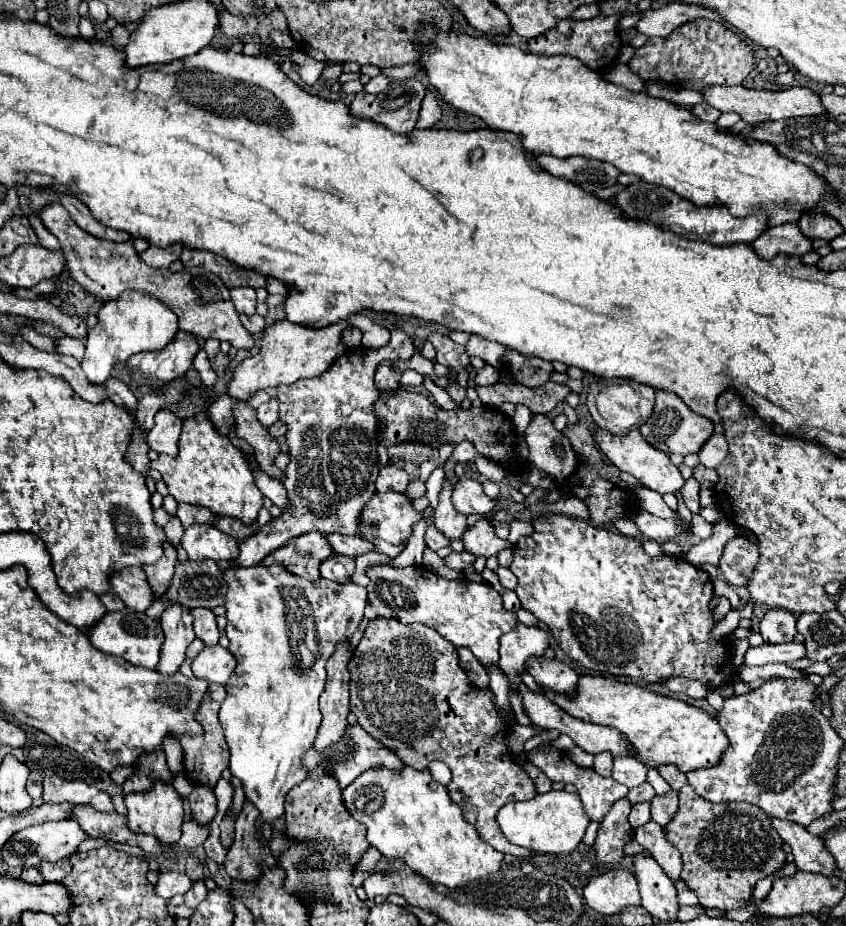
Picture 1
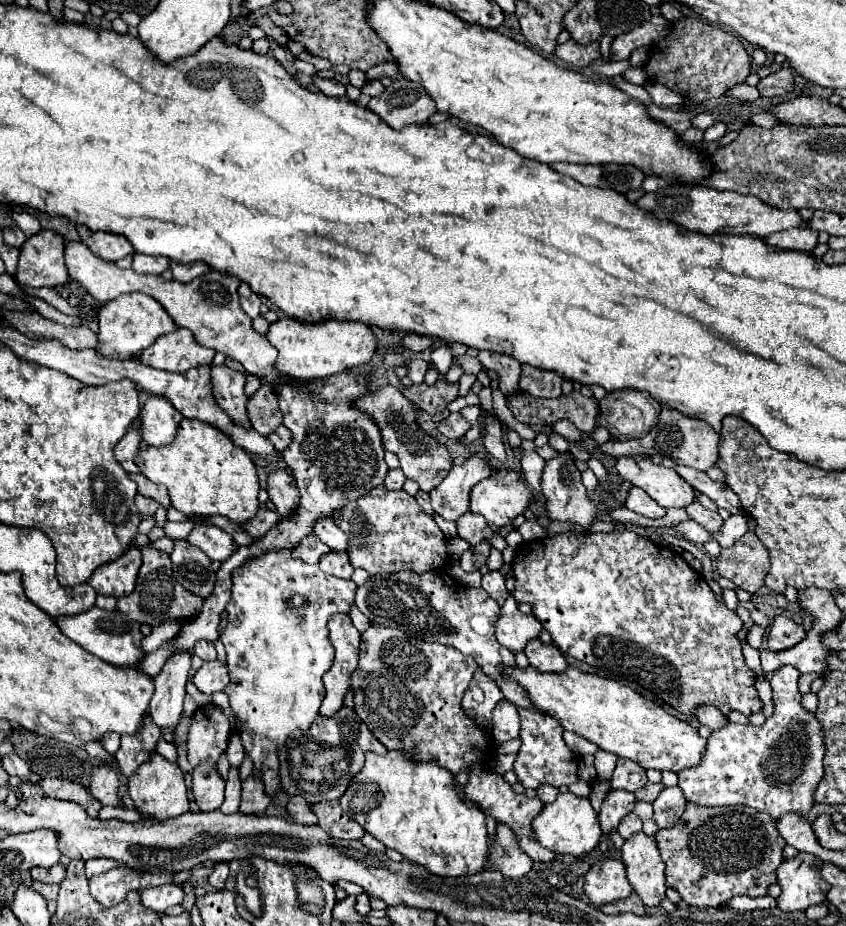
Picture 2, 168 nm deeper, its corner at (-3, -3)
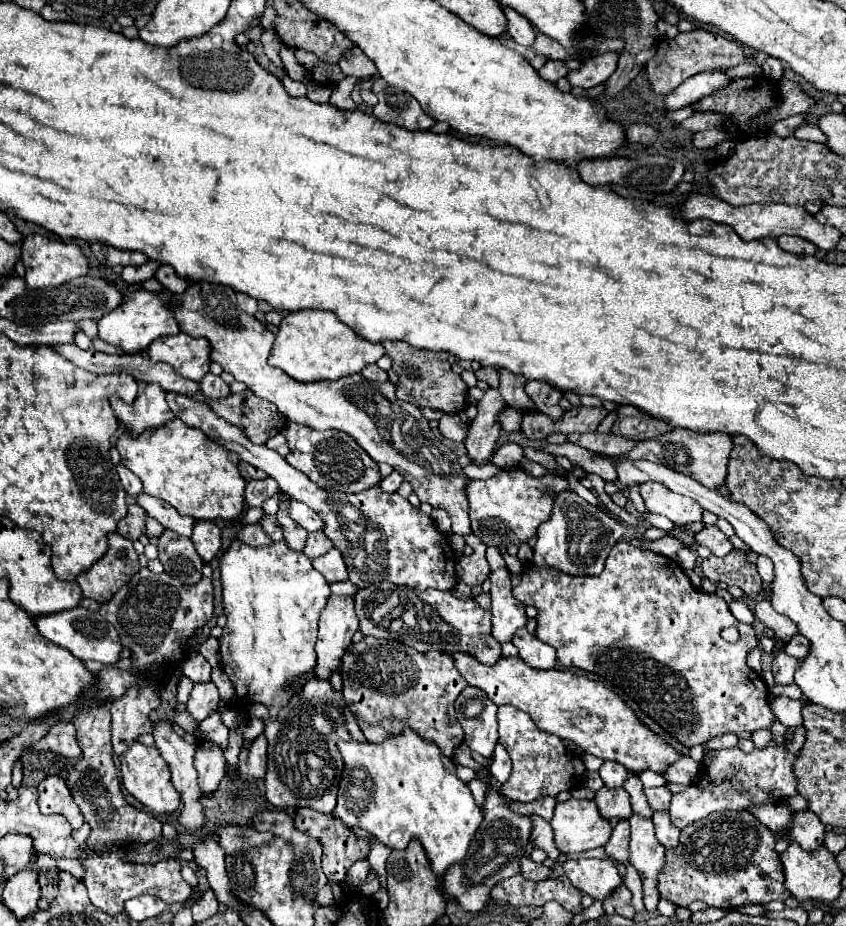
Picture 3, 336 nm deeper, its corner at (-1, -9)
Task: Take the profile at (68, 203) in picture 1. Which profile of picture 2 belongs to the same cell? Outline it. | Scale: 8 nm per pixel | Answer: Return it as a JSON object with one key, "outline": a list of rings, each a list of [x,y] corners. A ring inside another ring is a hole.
{"outline":[[[77,226],[77,232],[79,232],[81,240],[91,248],[91,252],[95,252],[97,256],[101,256],[105,260],[121,260],[133,252],[131,242],[119,234],[91,232],[87,226]]]}

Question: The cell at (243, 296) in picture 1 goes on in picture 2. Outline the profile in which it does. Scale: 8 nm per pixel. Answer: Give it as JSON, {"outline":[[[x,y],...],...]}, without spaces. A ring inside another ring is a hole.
{"outline":[[[245,282],[239,286],[239,300],[241,300],[241,308],[245,310],[245,314],[247,314],[249,318],[257,318],[257,316],[259,316],[261,298],[259,298],[259,294],[255,294],[255,292],[251,290],[251,286],[245,284]]]}

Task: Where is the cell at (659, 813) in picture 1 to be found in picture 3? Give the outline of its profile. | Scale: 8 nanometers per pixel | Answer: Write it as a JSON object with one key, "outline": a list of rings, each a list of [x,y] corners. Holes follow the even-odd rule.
{"outline":[[[655,812],[655,814],[653,814],[653,824],[655,824],[657,840],[659,840],[665,848],[675,848],[677,842],[679,842],[679,830],[675,830],[669,814],[667,814],[667,812]]]}

